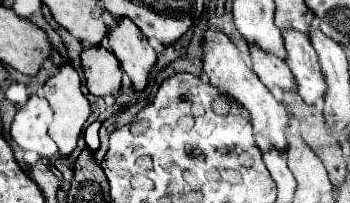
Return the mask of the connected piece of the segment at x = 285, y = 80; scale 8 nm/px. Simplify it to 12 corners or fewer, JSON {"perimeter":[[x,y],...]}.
{"perimeter":[[248,44],[248,58],[268,86],[294,90],[294,78],[278,56]]}

